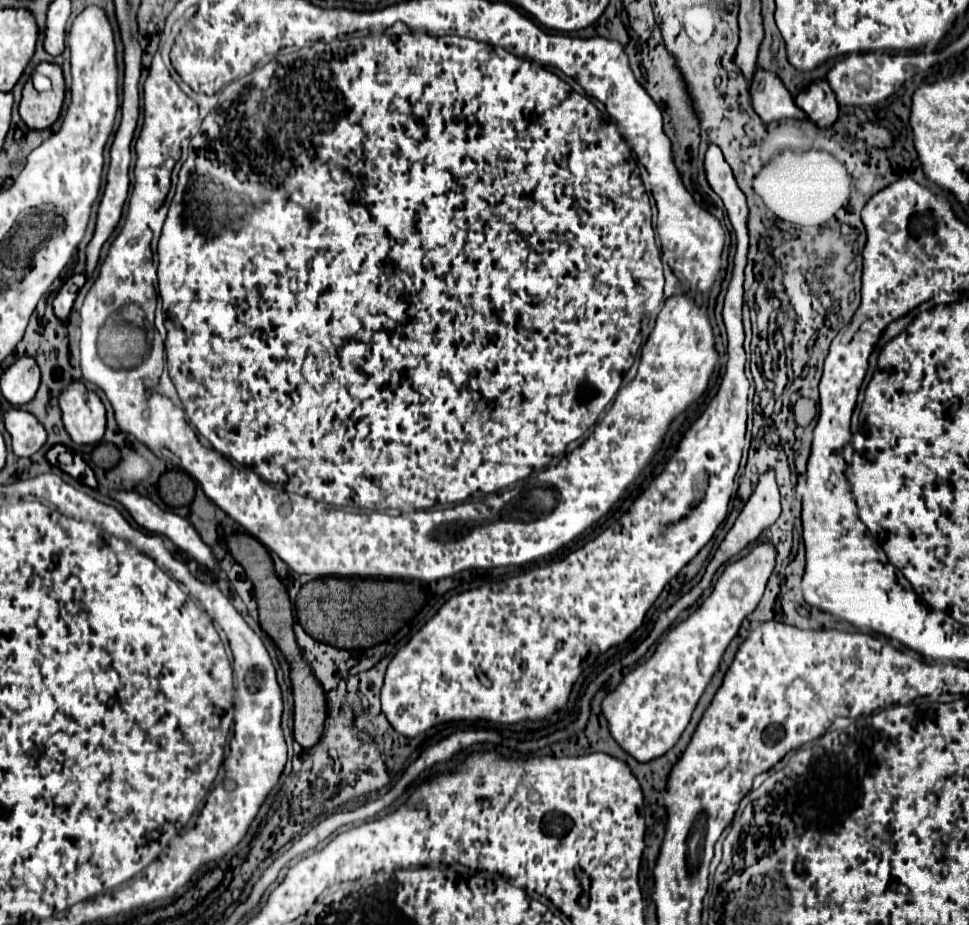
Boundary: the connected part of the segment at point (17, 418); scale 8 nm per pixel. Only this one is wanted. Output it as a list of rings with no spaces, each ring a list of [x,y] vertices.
[[[8,410],[4,414],[4,424],[12,436],[12,450],[16,456],[32,456],[46,444],[44,426],[26,410]]]

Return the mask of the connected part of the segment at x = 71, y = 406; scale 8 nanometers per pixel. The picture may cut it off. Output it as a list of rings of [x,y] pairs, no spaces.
[[[74,382],[60,396],[64,428],[76,444],[98,444],[104,436],[106,408],[84,384]]]

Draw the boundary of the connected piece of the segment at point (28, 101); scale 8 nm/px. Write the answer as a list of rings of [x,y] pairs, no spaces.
[[[42,62],[36,66],[36,72],[52,80],[52,90],[38,92],[28,80],[22,92],[22,100],[20,100],[20,116],[28,128],[44,130],[44,128],[50,128],[58,120],[62,104],[64,104],[66,86],[64,86],[62,68],[58,64]]]

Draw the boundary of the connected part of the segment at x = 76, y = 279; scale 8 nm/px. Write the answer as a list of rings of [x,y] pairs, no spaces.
[[[82,274],[70,276],[70,278],[64,282],[64,286],[60,288],[58,296],[54,298],[54,314],[56,314],[64,324],[68,322],[68,316],[70,316],[70,312],[72,312],[72,304],[74,304],[74,300],[76,300],[76,296],[78,296],[78,290],[84,286],[84,282],[86,282],[86,278],[84,278]]]

